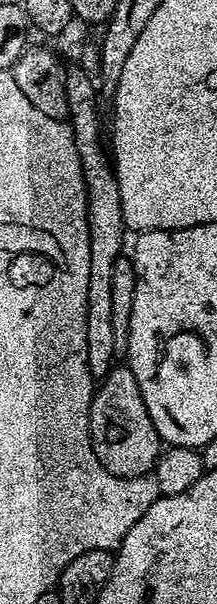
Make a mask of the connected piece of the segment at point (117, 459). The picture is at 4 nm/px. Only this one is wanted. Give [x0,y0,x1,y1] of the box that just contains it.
[89,366,163,480]

